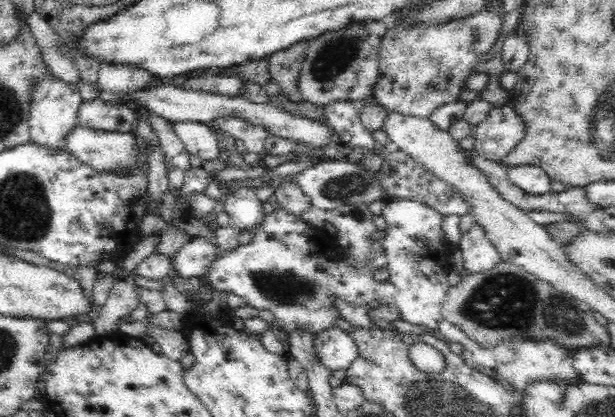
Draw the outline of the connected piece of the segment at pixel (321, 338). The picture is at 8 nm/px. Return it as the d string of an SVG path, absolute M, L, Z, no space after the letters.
M340 328L324 329L313 335L313 351L325 371L347 371L358 357L357 345Z

